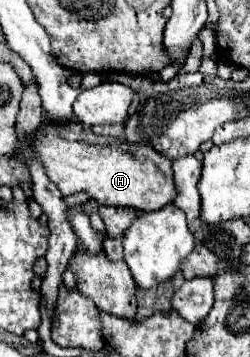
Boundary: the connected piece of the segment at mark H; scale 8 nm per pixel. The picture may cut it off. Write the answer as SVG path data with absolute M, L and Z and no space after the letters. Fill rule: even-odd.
M46 116L40 124L38 134L32 136L30 148L36 154L36 158L42 162L48 178L62 190L64 196L86 192L96 204L106 206L130 206L136 210L160 210L172 198L176 198L176 186L172 182L172 168L170 160L156 152L152 144L138 142L130 144L126 140L110 138L110 136L98 136L90 128L84 130L82 122L76 118L64 124L48 124ZM62 156L74 156L74 162L70 158Z

